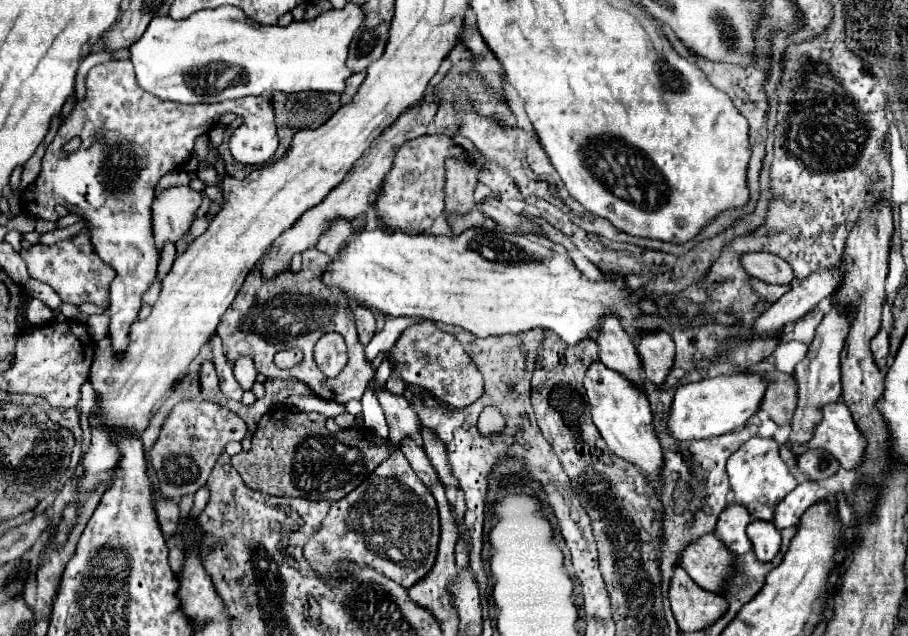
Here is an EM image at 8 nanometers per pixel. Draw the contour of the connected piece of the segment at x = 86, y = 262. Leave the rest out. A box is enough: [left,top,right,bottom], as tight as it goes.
[21,228,115,310]

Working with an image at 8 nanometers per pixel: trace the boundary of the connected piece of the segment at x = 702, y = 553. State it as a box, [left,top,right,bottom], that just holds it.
[679,534,735,594]

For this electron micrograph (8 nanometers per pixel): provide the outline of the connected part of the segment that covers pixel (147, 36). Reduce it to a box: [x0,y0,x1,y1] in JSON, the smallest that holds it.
[129,2,365,104]

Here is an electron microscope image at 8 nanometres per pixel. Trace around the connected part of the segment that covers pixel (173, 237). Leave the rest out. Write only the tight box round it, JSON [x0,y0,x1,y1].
[153,186,201,250]

